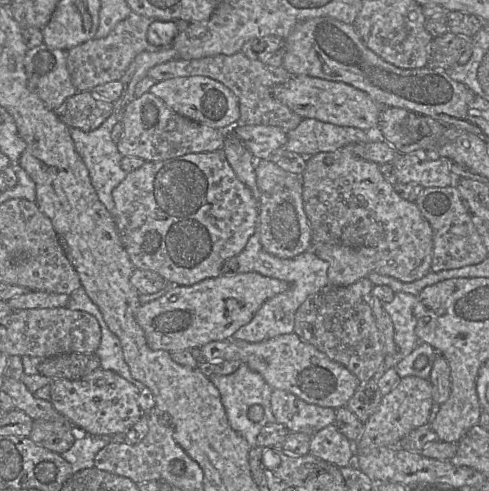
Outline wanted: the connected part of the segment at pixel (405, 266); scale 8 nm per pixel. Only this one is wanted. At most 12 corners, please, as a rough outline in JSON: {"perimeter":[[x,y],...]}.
{"perimeter":[[353,145],[307,157],[313,243],[379,252],[374,273],[431,271],[433,230]]}

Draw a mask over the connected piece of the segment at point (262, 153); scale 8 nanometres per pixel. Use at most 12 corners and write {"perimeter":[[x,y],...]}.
{"perimeter":[[237,124],[231,133],[256,161],[269,160],[288,140],[276,126]]}

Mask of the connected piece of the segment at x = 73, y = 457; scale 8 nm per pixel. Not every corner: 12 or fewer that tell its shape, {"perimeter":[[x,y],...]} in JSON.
{"perimeter":[[78,433],[61,456],[75,472],[92,468],[108,438]]}

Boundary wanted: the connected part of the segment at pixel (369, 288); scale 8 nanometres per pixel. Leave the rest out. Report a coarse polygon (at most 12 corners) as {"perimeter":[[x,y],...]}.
{"perimeter":[[368,278],[329,285],[294,333],[361,383],[385,358]]}

